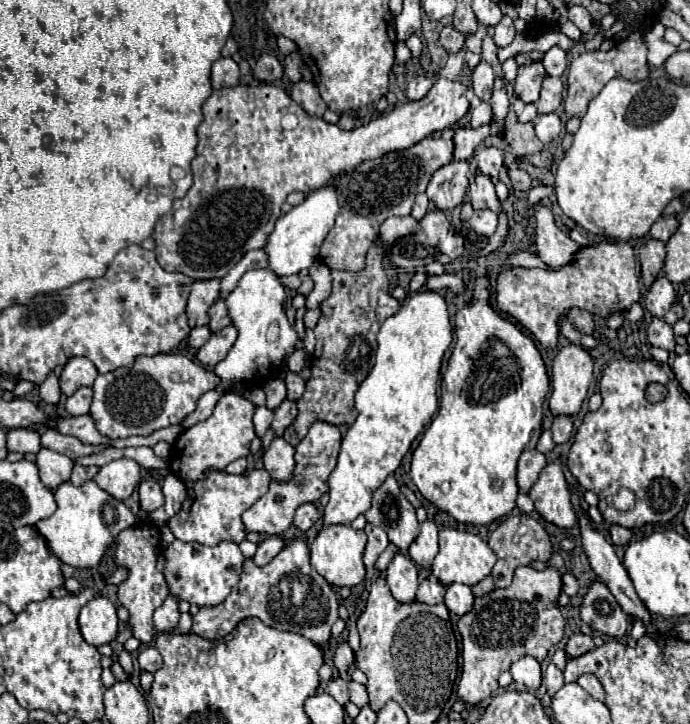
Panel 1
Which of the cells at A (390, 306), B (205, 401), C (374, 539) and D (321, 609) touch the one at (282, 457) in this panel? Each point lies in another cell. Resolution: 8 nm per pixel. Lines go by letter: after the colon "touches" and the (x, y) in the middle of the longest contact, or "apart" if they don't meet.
A: touches (288, 442)
B: apart
C: apart
D: apart

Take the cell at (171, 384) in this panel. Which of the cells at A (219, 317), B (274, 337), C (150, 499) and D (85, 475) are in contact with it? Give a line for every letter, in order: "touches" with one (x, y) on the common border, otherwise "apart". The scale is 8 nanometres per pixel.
A: apart
B: touches (217, 376)
C: apart
D: apart

